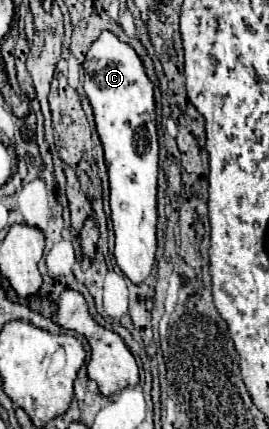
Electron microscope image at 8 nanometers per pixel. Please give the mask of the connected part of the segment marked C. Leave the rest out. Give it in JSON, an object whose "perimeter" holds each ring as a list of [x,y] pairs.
{"perimeter":[[[103,32],[89,48],[85,62],[83,90],[93,108],[97,134],[103,144],[109,174],[109,204],[115,230],[115,262],[121,272],[141,284],[155,262],[157,224],[157,130],[153,84],[145,74],[135,50],[115,34]]]}

